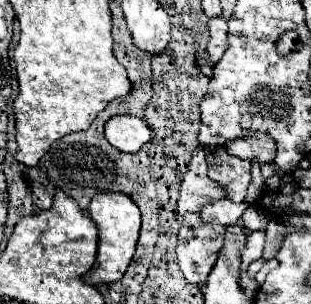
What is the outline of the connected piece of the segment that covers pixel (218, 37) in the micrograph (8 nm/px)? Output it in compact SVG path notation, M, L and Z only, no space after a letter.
M223 17L209 19L209 45L207 45L209 63L217 63L225 49L227 49L227 21Z

